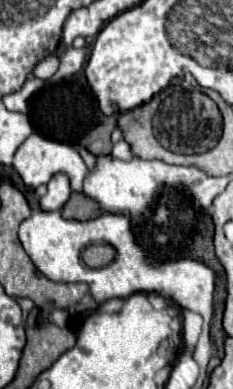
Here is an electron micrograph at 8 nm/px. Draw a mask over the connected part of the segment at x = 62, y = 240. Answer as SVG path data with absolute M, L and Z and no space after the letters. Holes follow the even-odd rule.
M59 173L59 177L51 177L47 183L49 191L41 199L41 209L35 211L29 219L25 219L19 225L19 241L25 249L25 253L31 257L35 267L49 277L51 281L63 281L63 283L77 283L83 281L89 285L91 295L95 301L103 303L107 299L125 299L133 293L157 293L161 297L173 299L181 309L197 311L203 317L203 327L209 327L214 313L214 289L215 275L213 271L193 259L177 259L177 261L165 261L149 265L145 261L145 255L141 247L135 243L135 237L131 233L131 221L125 215L113 215L103 213L89 221L77 221L77 219L63 219L59 211L61 205L71 195L71 185L67 185L67 177ZM91 243L109 243L115 247L115 259L99 269L91 269L81 261L81 251Z

